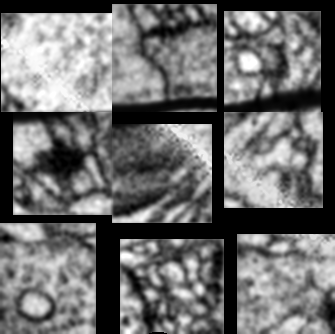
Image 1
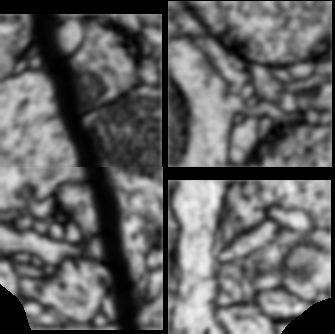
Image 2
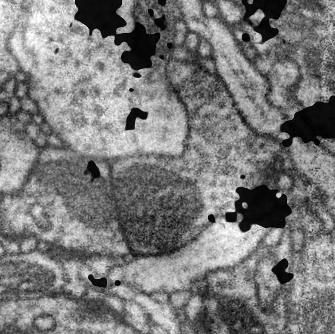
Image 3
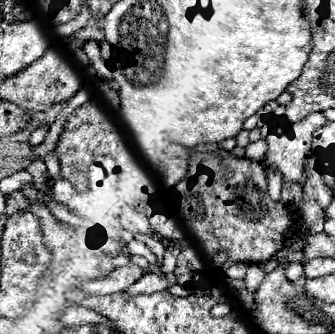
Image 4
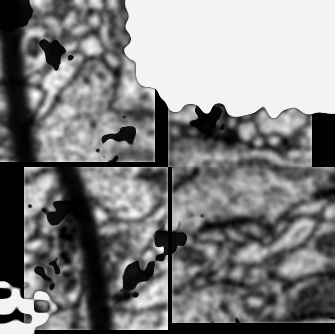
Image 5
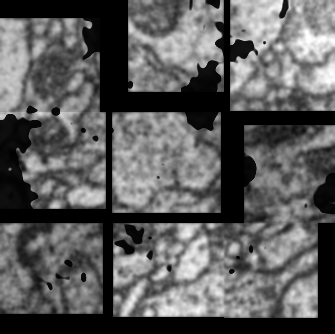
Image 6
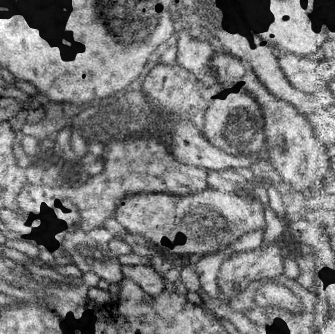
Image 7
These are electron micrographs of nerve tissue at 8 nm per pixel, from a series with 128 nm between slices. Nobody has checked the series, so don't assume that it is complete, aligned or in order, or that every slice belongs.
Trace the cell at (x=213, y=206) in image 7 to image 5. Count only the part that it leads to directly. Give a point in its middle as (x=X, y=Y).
(x=111, y=250)

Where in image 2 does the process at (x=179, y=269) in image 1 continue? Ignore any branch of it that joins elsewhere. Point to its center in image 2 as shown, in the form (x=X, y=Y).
(x=268, y=87)

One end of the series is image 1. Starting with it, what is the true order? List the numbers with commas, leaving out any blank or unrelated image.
1, 2, 3, 4, 5, 6, 7

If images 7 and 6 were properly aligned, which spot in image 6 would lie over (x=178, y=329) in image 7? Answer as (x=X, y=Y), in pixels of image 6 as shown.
(x=181, y=310)

